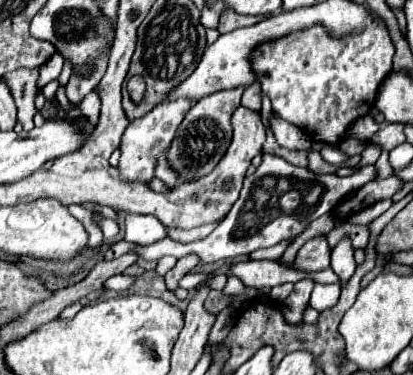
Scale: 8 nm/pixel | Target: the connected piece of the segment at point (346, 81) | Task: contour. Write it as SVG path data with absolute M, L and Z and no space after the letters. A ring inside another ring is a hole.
M381 17L363 33L339 39L315 25L259 47L255 51L255 79L281 119L299 127L311 141L335 145L347 137L351 123L373 109L377 89L393 69L393 55L395 45Z

